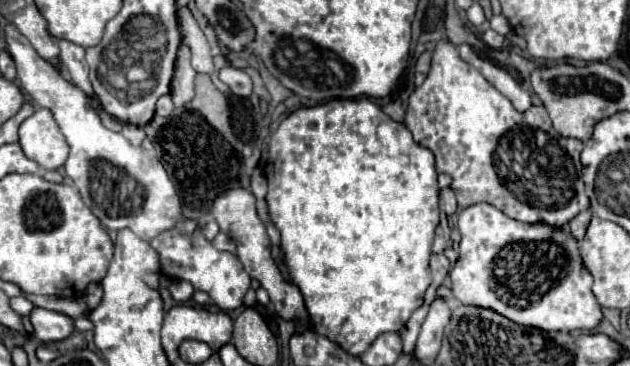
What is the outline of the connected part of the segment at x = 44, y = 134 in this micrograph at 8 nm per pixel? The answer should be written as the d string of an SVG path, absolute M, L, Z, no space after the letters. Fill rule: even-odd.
M38 108L20 124L18 136L24 154L30 160L38 162L44 170L58 170L60 166L64 166L70 146L60 134L60 128L50 110Z

